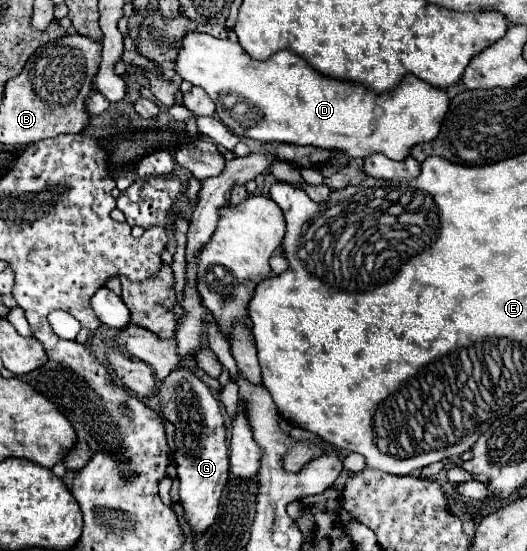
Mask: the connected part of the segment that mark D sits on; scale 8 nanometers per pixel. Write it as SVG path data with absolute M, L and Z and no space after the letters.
M187 32L183 36L175 60L175 72L193 86L203 88L215 102L219 120L241 138L253 138L259 142L277 140L303 146L309 144L323 150L337 148L345 150L351 158L365 158L369 154L381 152L393 160L403 160L409 154L411 146L419 142L429 142L439 134L439 126L449 108L449 98L445 90L435 88L413 74L407 74L397 90L387 94L375 94L371 90L365 92L365 88L359 84L339 82L321 76L319 72L309 68L309 64L301 56L293 52L281 50L275 52L275 56L259 62L255 58L249 58L239 42L229 38L219 40L211 34L201 32Z

